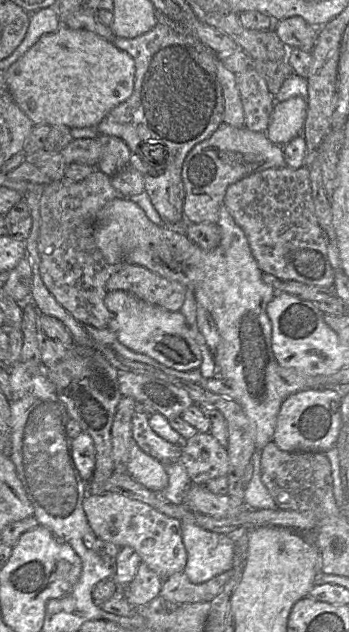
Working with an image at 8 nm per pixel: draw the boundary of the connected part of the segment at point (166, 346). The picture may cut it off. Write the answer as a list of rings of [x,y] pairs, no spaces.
[[[123,290],[109,291],[104,302],[111,314],[108,328],[114,332],[124,346],[178,371],[188,371],[200,367],[201,351],[180,310],[170,311],[152,305]]]

